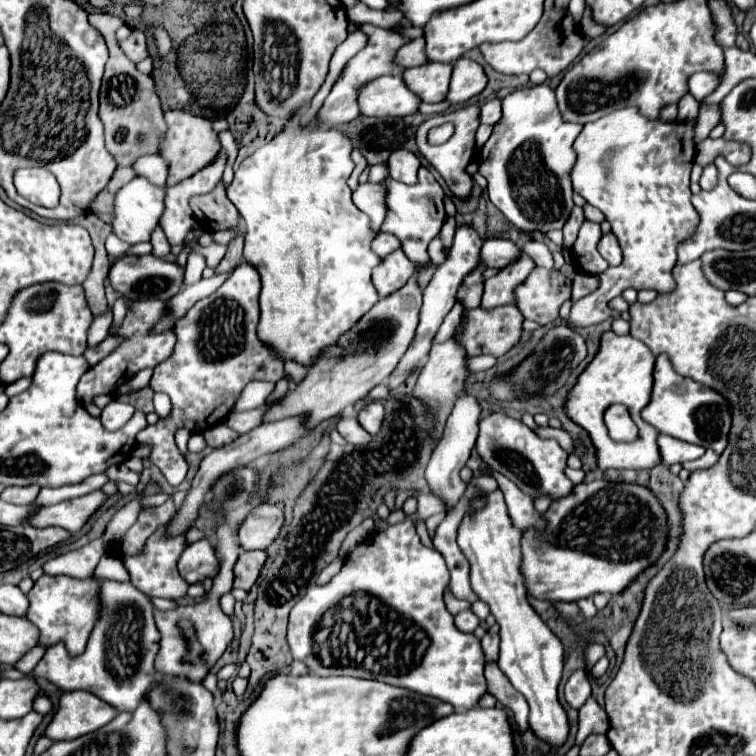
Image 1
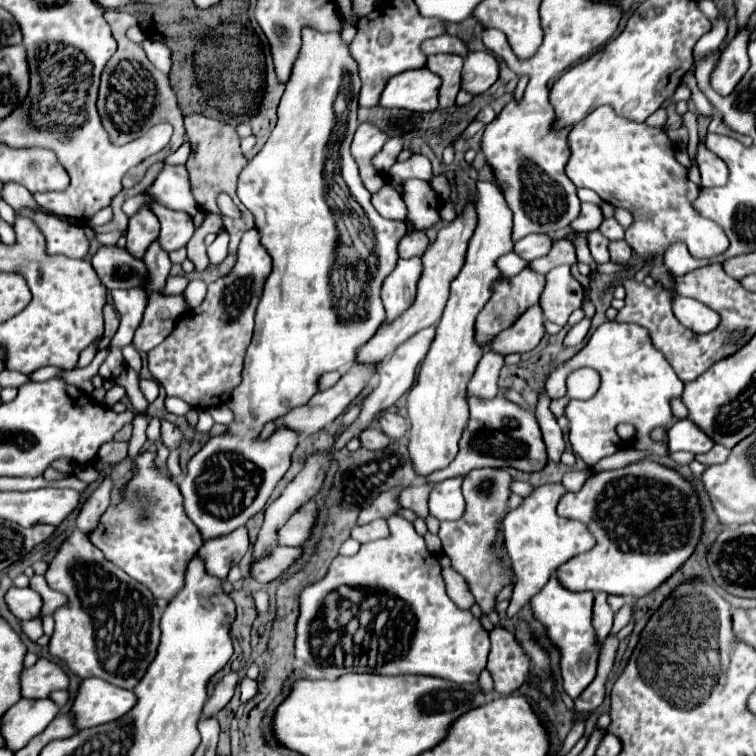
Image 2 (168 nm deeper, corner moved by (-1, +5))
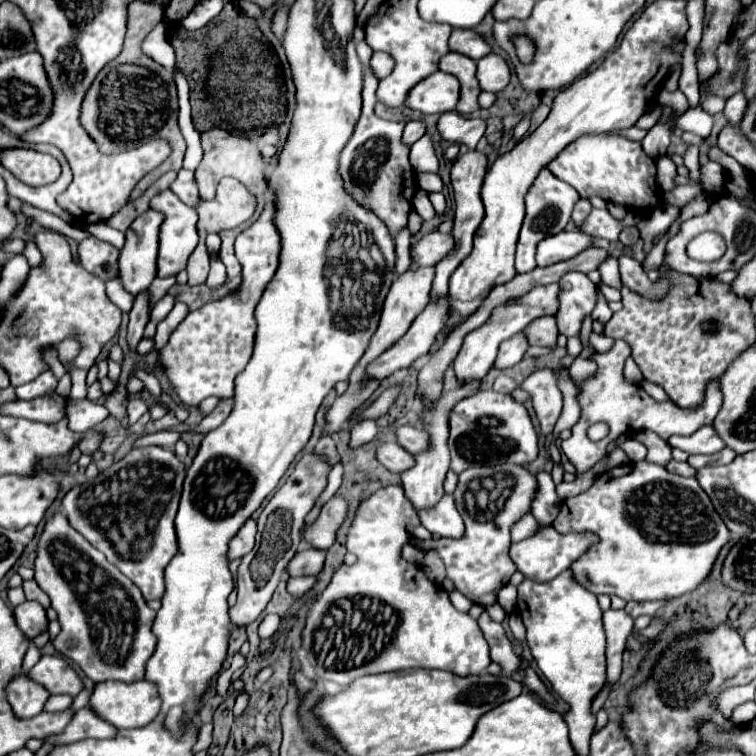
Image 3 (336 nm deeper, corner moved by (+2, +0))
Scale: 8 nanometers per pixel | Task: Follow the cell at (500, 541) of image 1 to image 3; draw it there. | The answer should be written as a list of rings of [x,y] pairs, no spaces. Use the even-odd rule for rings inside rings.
[[[529,514],[529,516],[523,516],[521,522],[513,526],[513,540],[525,540],[537,532],[539,532],[539,524],[533,518],[533,514]]]

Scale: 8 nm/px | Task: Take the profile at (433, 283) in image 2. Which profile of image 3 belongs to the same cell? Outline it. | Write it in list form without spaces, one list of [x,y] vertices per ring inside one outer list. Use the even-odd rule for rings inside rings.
[[[469,150],[463,156],[459,156],[453,162],[451,168],[451,182],[453,182],[453,190],[455,190],[455,200],[457,200],[457,212],[455,212],[455,226],[453,226],[453,236],[455,236],[455,248],[451,250],[449,256],[445,256],[437,266],[437,274],[433,280],[433,290],[431,296],[443,296],[447,294],[447,284],[449,284],[449,276],[453,274],[453,270],[461,264],[461,260],[471,252],[473,246],[473,234],[477,232],[481,220],[483,220],[483,202],[481,202],[481,182],[487,174],[487,154],[477,152],[477,150]]]

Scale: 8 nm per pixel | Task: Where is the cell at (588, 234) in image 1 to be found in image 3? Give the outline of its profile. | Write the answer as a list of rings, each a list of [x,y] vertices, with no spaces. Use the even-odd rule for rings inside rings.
[[[607,258],[601,266],[599,266],[599,272],[601,272],[601,280],[613,288],[621,288],[621,278],[619,278],[619,270],[617,270],[617,258]]]

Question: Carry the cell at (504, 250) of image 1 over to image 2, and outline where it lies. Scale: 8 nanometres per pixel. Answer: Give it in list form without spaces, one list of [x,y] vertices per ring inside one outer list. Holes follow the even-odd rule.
[[[526,235],[526,237],[518,239],[518,241],[514,241],[512,251],[516,255],[520,255],[524,261],[530,263],[530,261],[546,255],[550,245],[552,245],[552,239],[548,239],[546,235]]]

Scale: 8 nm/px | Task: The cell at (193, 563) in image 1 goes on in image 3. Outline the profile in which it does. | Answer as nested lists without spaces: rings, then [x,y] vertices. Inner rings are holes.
[[[249,518],[243,528],[239,530],[239,534],[231,540],[229,544],[229,558],[235,560],[235,558],[241,558],[245,556],[249,550],[253,550],[253,544],[255,544],[255,532],[257,532],[257,522],[253,518]]]

